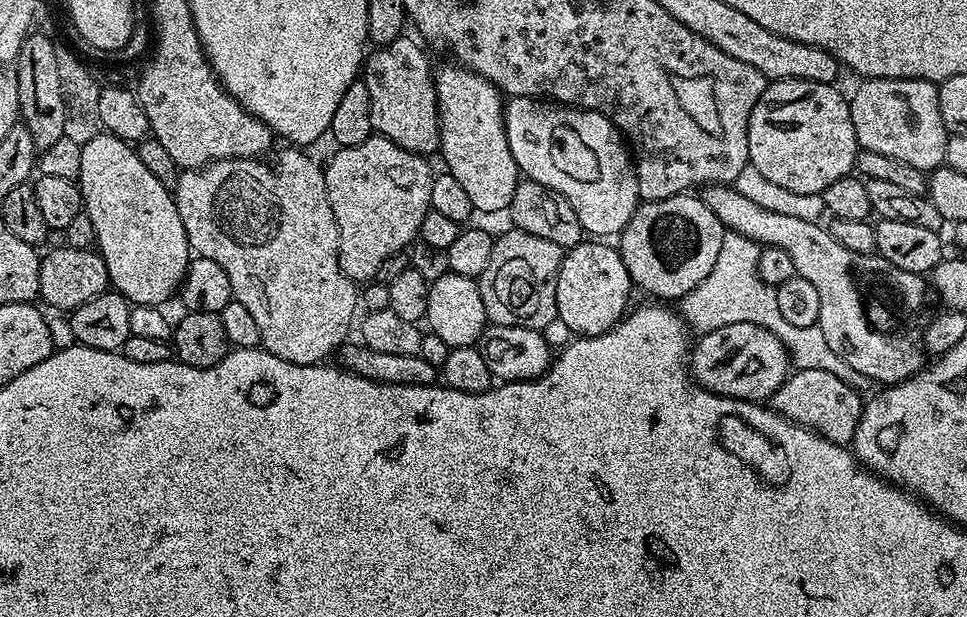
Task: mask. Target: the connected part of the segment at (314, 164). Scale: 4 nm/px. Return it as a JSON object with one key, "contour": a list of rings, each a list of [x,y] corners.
{"contour":[[[296,146],[285,147],[280,156],[280,168],[272,169],[263,164],[260,158],[251,160],[214,160],[200,168],[185,168],[177,175],[174,183],[174,199],[178,206],[178,218],[182,218],[182,226],[186,230],[188,247],[196,256],[210,258],[210,262],[218,262],[222,270],[230,278],[232,295],[242,302],[246,310],[250,310],[254,323],[258,326],[260,343],[264,351],[295,364],[319,364],[327,361],[328,355],[335,353],[349,339],[348,327],[352,324],[352,315],[358,309],[357,285],[340,268],[340,239],[338,238],[338,222],[334,222],[334,210],[330,210],[330,198],[326,194],[326,178],[324,168],[316,160],[307,156],[307,151]]]}

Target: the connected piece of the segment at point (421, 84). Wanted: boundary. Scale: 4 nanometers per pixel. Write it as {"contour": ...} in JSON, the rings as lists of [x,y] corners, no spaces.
{"contour":[[[407,35],[399,36],[394,42],[379,45],[376,52],[369,51],[362,65],[362,79],[370,94],[370,122],[377,136],[390,138],[398,146],[419,156],[427,157],[428,152],[435,153],[440,146],[440,115],[436,109],[436,78],[434,67],[428,56]]]}

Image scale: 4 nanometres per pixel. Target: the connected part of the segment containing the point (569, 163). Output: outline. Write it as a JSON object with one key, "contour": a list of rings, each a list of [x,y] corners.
{"contour":[[[513,96],[504,106],[504,129],[510,154],[527,179],[538,182],[566,198],[578,214],[578,222],[592,238],[612,238],[630,222],[637,204],[641,203],[633,157],[618,129],[602,114],[549,102],[535,96]]]}

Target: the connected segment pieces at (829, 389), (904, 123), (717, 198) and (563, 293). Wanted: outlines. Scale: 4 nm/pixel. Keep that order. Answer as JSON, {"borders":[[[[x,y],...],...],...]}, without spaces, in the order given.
{"borders":[[[[795,369],[770,397],[773,412],[778,412],[786,419],[804,425],[805,428],[813,429],[816,435],[830,442],[845,446],[851,445],[858,430],[864,405],[861,393],[838,378],[837,374],[814,369]]],[[[869,80],[859,81],[856,93],[850,96],[850,118],[854,122],[856,143],[863,150],[874,150],[890,158],[898,158],[910,166],[922,169],[925,174],[945,163],[948,131],[942,122],[942,110],[938,110],[938,87],[930,80]]],[[[709,184],[703,189],[702,198],[706,206],[718,214],[727,231],[742,234],[761,246],[778,246],[778,250],[786,250],[786,254],[790,254],[796,275],[806,278],[806,282],[811,282],[814,290],[818,290],[819,326],[827,345],[848,366],[880,386],[900,384],[925,367],[924,303],[930,297],[930,284],[924,276],[910,274],[910,270],[898,270],[898,266],[886,262],[886,258],[876,252],[854,254],[854,250],[846,250],[846,246],[834,242],[823,223],[766,210],[756,202],[750,202],[750,198],[738,194],[735,186]]],[[[581,242],[567,249],[564,261],[558,270],[558,286],[556,287],[556,314],[559,323],[565,324],[577,337],[597,336],[613,328],[623,320],[629,311],[628,295],[634,292],[634,285],[626,266],[622,262],[619,251],[608,242]]]]}

